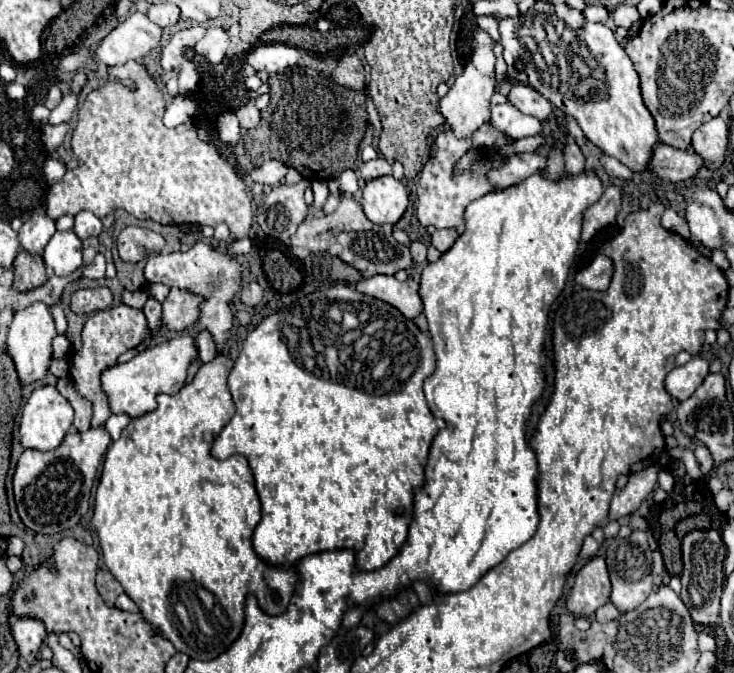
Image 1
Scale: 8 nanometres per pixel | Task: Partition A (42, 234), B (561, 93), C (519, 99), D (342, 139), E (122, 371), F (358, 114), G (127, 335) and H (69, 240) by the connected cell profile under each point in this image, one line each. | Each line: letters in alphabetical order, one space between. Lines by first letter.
A
B
C
D F
E
G
H

